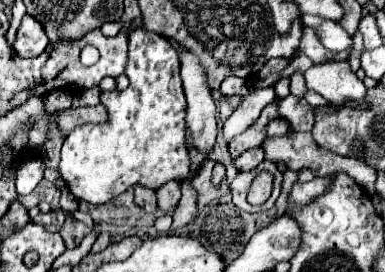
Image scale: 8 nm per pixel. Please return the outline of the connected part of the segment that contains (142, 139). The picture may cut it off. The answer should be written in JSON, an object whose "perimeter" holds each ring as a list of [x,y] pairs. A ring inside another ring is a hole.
{"perimeter":[[[144,28],[130,30],[128,40],[130,40],[130,52],[128,52],[128,62],[124,72],[130,78],[130,86],[126,90],[114,90],[114,92],[102,94],[102,104],[108,108],[108,122],[86,124],[82,128],[76,128],[72,134],[66,136],[62,144],[60,170],[64,174],[64,180],[68,182],[70,192],[78,200],[84,200],[90,204],[104,204],[110,198],[126,192],[136,184],[156,190],[164,182],[178,180],[190,174],[190,158],[184,144],[186,98],[182,92],[180,62],[178,62],[176,50],[168,38]]]}

